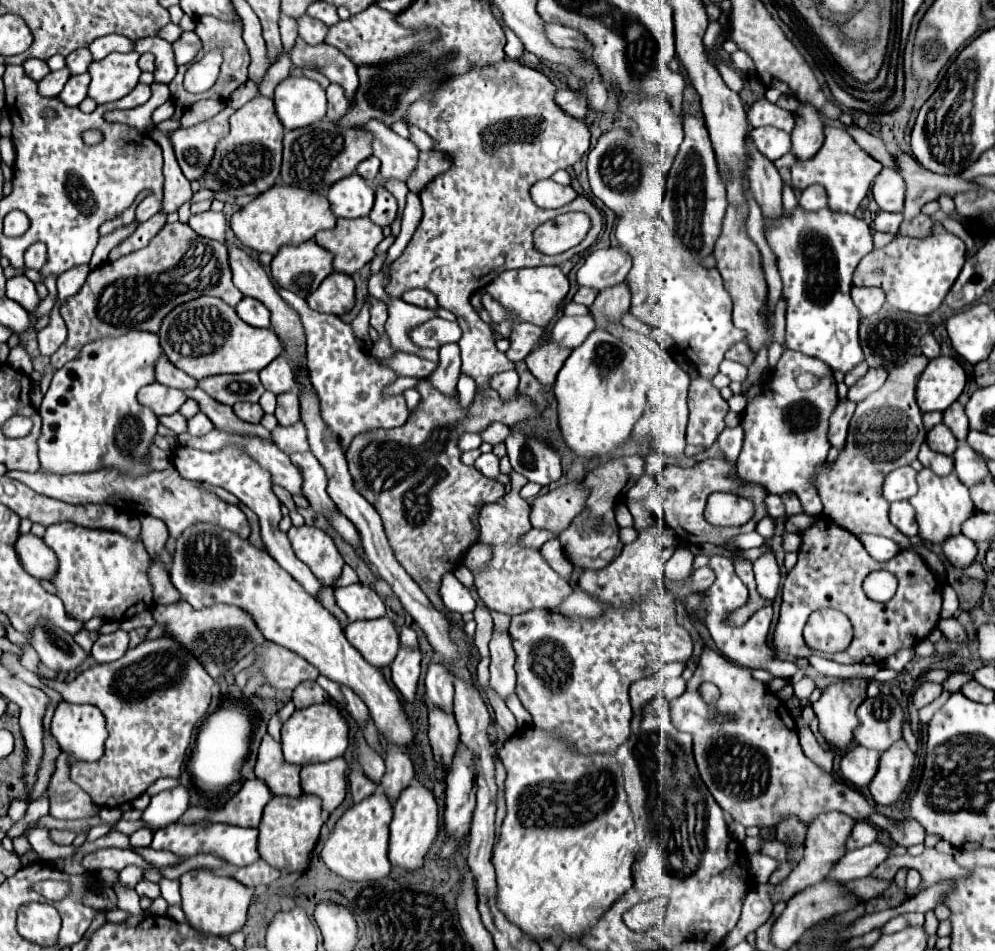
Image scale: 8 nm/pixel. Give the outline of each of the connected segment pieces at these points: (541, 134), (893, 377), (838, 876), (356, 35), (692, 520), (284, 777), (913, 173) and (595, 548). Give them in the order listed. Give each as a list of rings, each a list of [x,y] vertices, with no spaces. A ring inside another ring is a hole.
[[[504,58],[492,66],[478,66],[468,70],[466,74],[446,78],[430,96],[420,98],[408,108],[406,122],[418,126],[434,140],[434,150],[444,152],[452,158],[452,166],[438,174],[432,182],[424,186],[420,192],[422,200],[422,220],[416,228],[412,240],[404,248],[402,256],[390,264],[390,280],[386,284],[386,294],[392,298],[402,298],[406,290],[424,288],[430,290],[442,308],[448,308],[462,330],[462,338],[458,342],[462,350],[462,372],[476,380],[476,386],[488,386],[490,376],[512,370],[514,362],[506,358],[504,352],[496,348],[496,338],[490,324],[482,322],[482,318],[470,306],[470,296],[482,290],[488,282],[492,282],[502,270],[510,268],[526,268],[526,266],[546,266],[546,264],[562,264],[570,260],[574,254],[582,254],[588,250],[600,230],[602,230],[602,214],[598,208],[586,198],[578,196],[574,201],[558,210],[538,208],[530,200],[530,186],[536,180],[550,178],[556,170],[574,166],[582,154],[590,148],[590,128],[584,120],[576,120],[566,114],[554,100],[558,88],[538,70],[524,66],[518,60]],[[568,212],[586,212],[592,220],[592,228],[588,236],[574,248],[558,254],[546,256],[532,246],[532,230],[546,220],[552,220],[558,214]]]
[[[924,356],[910,358],[904,366],[896,366],[890,370],[884,386],[864,398],[864,402],[856,404],[856,412],[848,426],[848,438],[844,450],[840,450],[836,462],[820,466],[812,484],[816,486],[820,500],[824,504],[824,514],[836,520],[840,526],[850,530],[852,534],[878,534],[894,540],[900,550],[918,552],[924,564],[938,576],[940,584],[946,584],[946,570],[942,560],[928,548],[910,544],[910,540],[898,532],[888,520],[890,504],[882,496],[882,482],[888,472],[898,466],[910,464],[916,460],[918,450],[926,438],[926,430],[922,426],[922,412],[916,404],[916,382],[924,372],[928,360]]]
[[[874,842],[860,850],[852,850],[832,868],[828,878],[838,882],[850,882],[856,878],[870,876],[874,868],[888,858],[888,854],[890,854],[890,848],[882,842]]]
[[[372,4],[364,12],[334,24],[328,30],[326,42],[330,46],[338,48],[340,52],[344,52],[356,66],[376,66],[376,64],[394,62],[398,58],[406,58],[408,54],[418,52],[424,44],[428,44],[428,42],[438,38],[438,30],[436,28],[426,28],[426,30],[418,32],[418,30],[400,26],[400,22],[396,22],[396,18],[398,18],[396,14],[392,14],[388,10],[382,10],[380,6]]]
[[[720,458],[720,460],[702,460],[702,462],[696,462],[696,464],[694,464],[694,466],[690,466],[690,468],[678,468],[678,466],[664,466],[664,470],[662,470],[662,472],[660,472],[660,476],[656,476],[656,484],[658,484],[658,486],[660,486],[660,488],[662,488],[662,494],[664,494],[664,523],[667,526],[670,526],[670,528],[672,528],[672,530],[674,530],[674,532],[676,532],[676,536],[678,536],[678,538],[680,538],[680,540],[682,540],[682,542],[688,542],[688,544],[702,544],[702,542],[710,542],[710,544],[718,544],[718,546],[722,546],[722,544],[724,544],[724,542],[726,542],[726,540],[728,540],[728,538],[732,538],[732,536],[736,536],[736,534],[740,534],[740,532],[752,532],[752,530],[754,530],[754,528],[756,528],[756,522],[758,522],[758,520],[762,520],[762,518],[764,518],[764,516],[768,516],[768,514],[766,514],[766,508],[764,508],[764,502],[762,502],[762,500],[764,500],[764,496],[766,496],[766,490],[764,490],[764,488],[762,488],[762,486],[758,486],[758,484],[750,484],[750,482],[746,482],[746,484],[742,484],[742,486],[740,486],[740,484],[734,484],[734,482],[732,482],[732,478],[730,478],[730,472],[732,472],[732,466],[730,466],[730,464],[728,464],[728,462],[726,462],[726,460],[722,460],[722,458]],[[736,486],[740,486],[740,488],[744,488],[744,498],[748,498],[748,500],[752,500],[752,504],[754,504],[754,516],[752,516],[752,520],[746,522],[746,524],[744,524],[744,526],[742,526],[742,528],[720,528],[720,526],[712,526],[712,524],[708,524],[708,522],[706,522],[706,520],[704,520],[704,508],[706,508],[706,498],[708,498],[708,496],[710,496],[710,494],[712,494],[712,492],[734,492],[734,488],[736,488]]]
[[[264,736],[258,752],[258,760],[254,766],[256,778],[266,782],[274,796],[290,796],[296,798],[302,794],[300,788],[300,766],[288,764],[282,758],[280,742],[274,742],[272,736]]]
[[[898,150],[894,154],[896,158],[896,168],[900,172],[900,176],[906,182],[906,204],[904,204],[904,220],[912,220],[914,216],[920,214],[920,208],[930,202],[936,200],[940,194],[948,194],[954,196],[958,192],[970,190],[970,188],[978,188],[972,182],[964,180],[964,178],[956,178],[956,176],[942,176],[936,172],[930,172],[926,168],[922,168],[910,154]]]
[[[622,456],[622,458],[608,460],[586,474],[584,484],[592,490],[586,500],[586,508],[558,536],[568,560],[574,566],[580,566],[584,570],[598,570],[602,566],[608,566],[620,554],[624,544],[618,538],[618,524],[614,520],[614,506],[616,506],[616,500],[622,500],[622,496],[642,476],[644,468],[640,466],[640,462],[644,462],[640,456]]]

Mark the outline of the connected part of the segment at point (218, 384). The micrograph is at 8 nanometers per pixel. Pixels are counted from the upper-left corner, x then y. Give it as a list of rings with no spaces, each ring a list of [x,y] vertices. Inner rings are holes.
[[[258,372],[210,376],[200,380],[198,386],[214,400],[228,406],[234,406],[236,402],[258,402],[264,394],[264,386],[258,378]]]

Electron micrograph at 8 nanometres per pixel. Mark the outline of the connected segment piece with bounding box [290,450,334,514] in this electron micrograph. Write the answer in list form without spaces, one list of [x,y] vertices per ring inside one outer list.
[[[296,452],[290,456],[290,460],[300,468],[302,476],[304,476],[304,494],[312,506],[314,512],[324,512],[324,510],[332,510],[334,502],[330,500],[328,492],[326,492],[326,474],[324,474],[324,466],[320,466],[320,462],[316,462],[316,456],[308,452]]]

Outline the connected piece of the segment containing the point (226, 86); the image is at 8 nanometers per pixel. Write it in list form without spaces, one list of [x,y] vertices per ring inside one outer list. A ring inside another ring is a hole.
[[[202,16],[202,18],[198,18],[198,24],[196,24],[196,30],[194,30],[194,32],[196,32],[196,34],[200,36],[200,40],[202,40],[202,50],[198,52],[194,61],[198,61],[204,56],[205,52],[214,50],[214,48],[220,48],[220,50],[222,50],[222,58],[224,58],[222,70],[220,70],[220,76],[218,76],[216,84],[214,84],[208,92],[204,92],[202,96],[204,96],[204,98],[212,98],[212,100],[226,102],[226,100],[230,98],[230,94],[232,94],[238,86],[242,86],[242,84],[248,80],[250,56],[248,56],[248,48],[246,48],[246,44],[244,44],[244,40],[242,40],[242,26],[236,26],[236,24],[232,24],[232,22],[222,22],[222,20],[214,18],[214,16]]]

